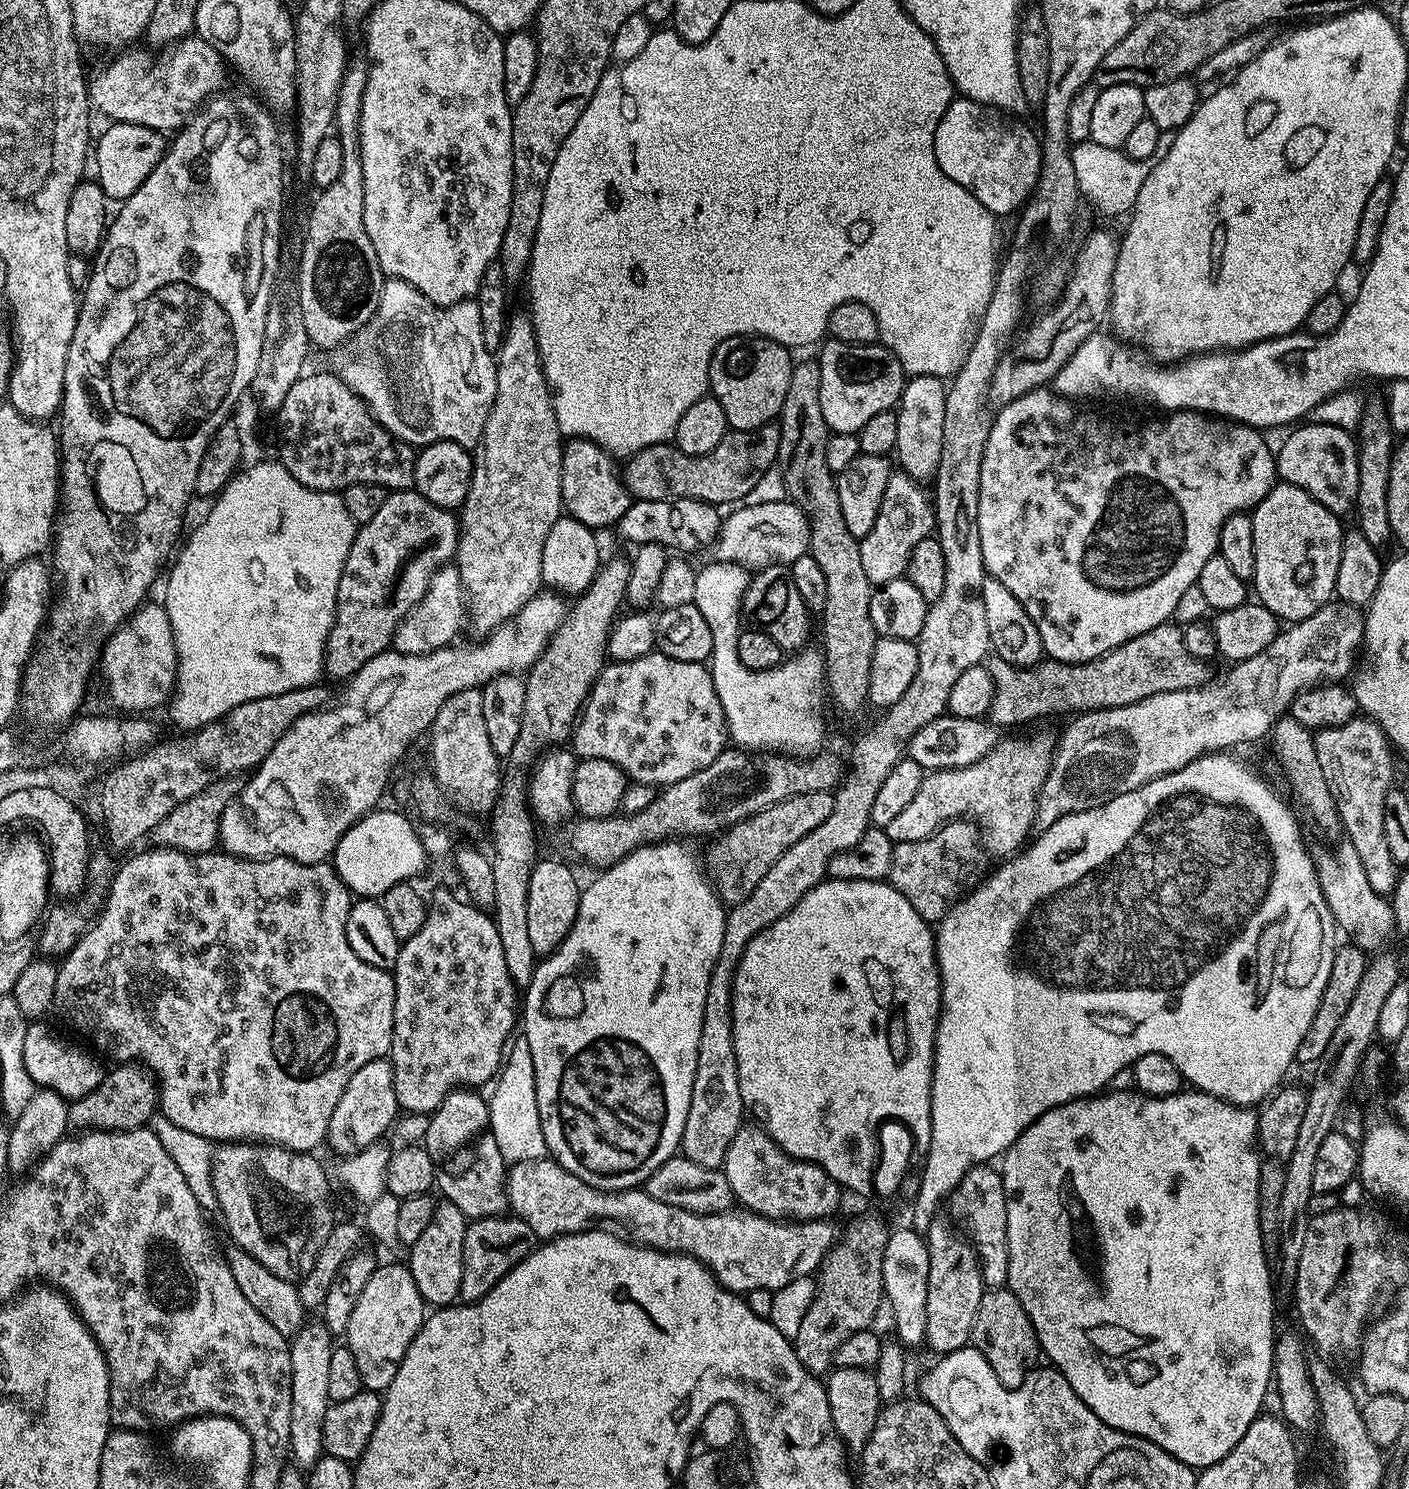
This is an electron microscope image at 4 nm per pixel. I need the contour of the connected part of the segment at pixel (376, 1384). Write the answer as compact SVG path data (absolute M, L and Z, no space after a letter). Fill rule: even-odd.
M381 1263L374 1274L370 1274L370 1282L366 1282L354 1306L354 1314L350 1314L346 1333L346 1346L354 1354L358 1374L362 1374L367 1391L383 1394L390 1382L394 1382L394 1374L398 1374L398 1366L402 1358L406 1358L414 1334L423 1326L425 1315L424 1299L418 1294L418 1286L414 1286L407 1263Z

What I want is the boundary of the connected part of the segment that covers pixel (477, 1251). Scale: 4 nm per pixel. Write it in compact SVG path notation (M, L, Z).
M511 1214L487 1216L473 1220L466 1230L466 1242L462 1246L462 1286L459 1299L464 1302L481 1300L519 1260L525 1260L532 1249L537 1247L538 1238L526 1222Z

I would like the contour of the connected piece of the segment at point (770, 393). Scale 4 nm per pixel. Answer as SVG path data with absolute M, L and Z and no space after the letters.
M731 336L719 344L708 367L708 386L722 410L726 410L729 429L754 430L779 417L782 402L786 402L786 386L790 386L792 356L783 344L765 336Z

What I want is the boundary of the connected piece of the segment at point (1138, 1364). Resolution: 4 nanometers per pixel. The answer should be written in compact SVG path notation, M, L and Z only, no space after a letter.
M1108 1090L1103 1094L1082 1096L1079 1100L1071 1100L1062 1106L1046 1110L1046 1114L1038 1117L1004 1151L1002 1163L1004 1165L999 1165L998 1171L1004 1178L1004 1193L1006 1194L1006 1238L1008 1239L1008 1283L1006 1286L1016 1295L1018 1302L1022 1302L1022 1310L1026 1310L1026 1314L1036 1331L1041 1353L1052 1359L1049 1360L1051 1367L1061 1372L1066 1378L1066 1382L1070 1382L1070 1386L1074 1386L1074 1394L1078 1394L1078 1398L1082 1398L1082 1402L1086 1402L1086 1406L1090 1406L1090 1410L1094 1410L1094 1414L1098 1414L1098 1418L1102 1418L1102 1422L1106 1422L1111 1428L1117 1428L1154 1442L1159 1448L1166 1450L1166 1454L1178 1458L1178 1462L1190 1466L1193 1470L1206 1469L1222 1458L1226 1458L1226 1454L1230 1454L1230 1450L1234 1450L1234 1446L1238 1446L1238 1442L1242 1442L1242 1434L1246 1434L1246 1430L1250 1430L1250 1422L1254 1422L1256 1417L1261 1415L1263 1408L1260 1407L1264 1404L1264 1395L1270 1392L1270 1385L1274 1380L1272 1375L1274 1276L1272 1272L1268 1273L1270 1260L1264 1254L1264 1239L1260 1233L1258 1178L1260 1177L1262 1156L1258 1151L1257 1113L1251 1107L1232 1104L1228 1100L1195 1090L1181 1090L1169 1096L1143 1096L1141 1092L1135 1090L1127 1092Z

